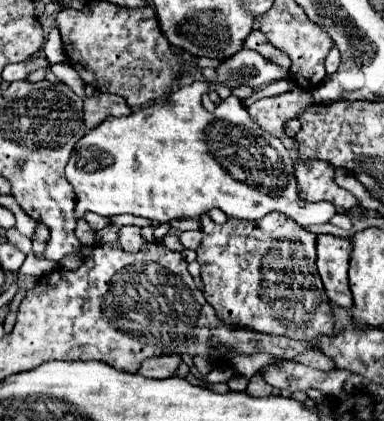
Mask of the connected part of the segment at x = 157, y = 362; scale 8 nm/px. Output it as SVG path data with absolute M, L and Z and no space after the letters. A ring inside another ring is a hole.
M158 355L158 357L150 357L146 359L138 373L144 377L152 377L152 379L166 379L172 377L174 371L178 369L178 365L182 363L182 359L178 355Z

